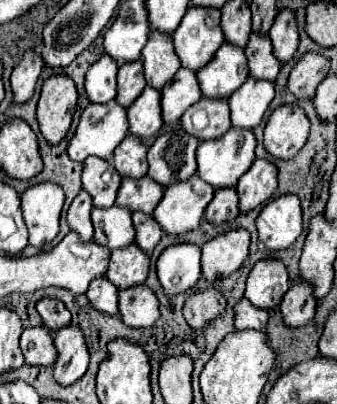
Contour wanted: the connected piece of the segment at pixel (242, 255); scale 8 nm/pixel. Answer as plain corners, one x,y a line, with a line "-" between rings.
244,228
228,230
202,246
202,276
208,282
230,276
248,256
250,234

